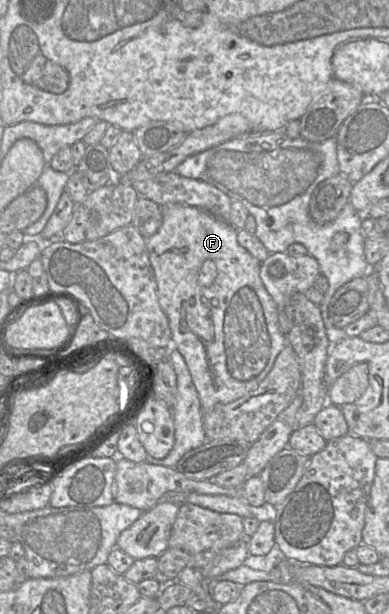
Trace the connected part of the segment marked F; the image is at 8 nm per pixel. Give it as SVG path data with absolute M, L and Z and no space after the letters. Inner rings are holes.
M168 204L161 207L163 217L162 224L158 231L146 240L146 245L157 282L159 304L169 320L172 339L176 344L177 350L181 353L186 362L193 384L198 392L203 421L204 412L209 412L216 404L231 403L249 392L256 390L271 371L279 353L288 343L286 335L283 334L279 325L279 307L266 290L260 278L261 262L254 258L238 243L238 230L230 223L217 219L207 211L196 207L182 204Z

